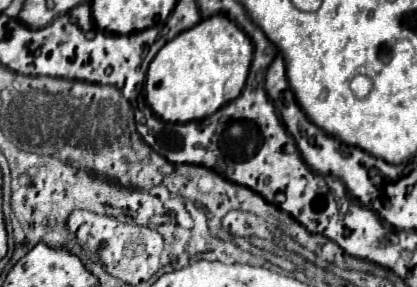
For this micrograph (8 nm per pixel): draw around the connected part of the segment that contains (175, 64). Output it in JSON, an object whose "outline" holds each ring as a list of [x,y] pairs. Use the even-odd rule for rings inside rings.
{"outline":[[[210,16],[164,44],[146,76],[146,100],[166,122],[192,122],[214,114],[244,88],[254,46],[248,34],[228,20]]]}

